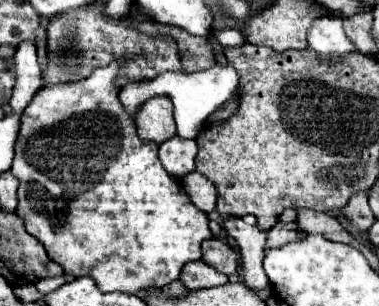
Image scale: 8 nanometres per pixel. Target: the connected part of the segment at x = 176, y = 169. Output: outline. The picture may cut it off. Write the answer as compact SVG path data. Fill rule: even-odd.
M174 136L164 144L160 144L160 162L176 178L194 172L194 156L196 156L196 140L184 140Z

